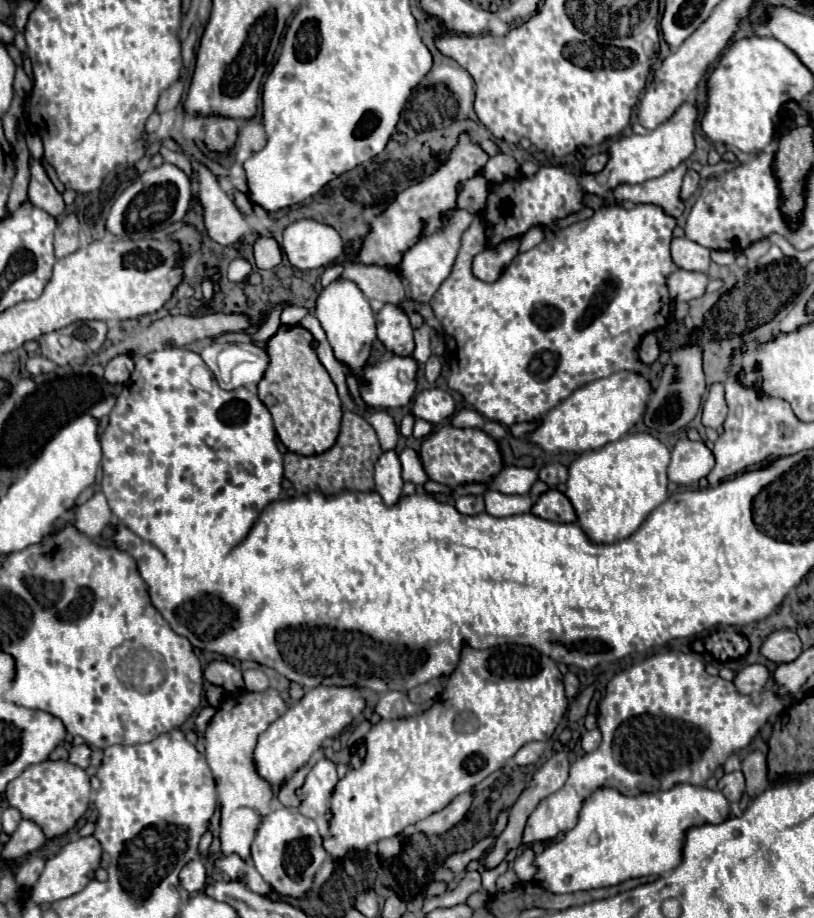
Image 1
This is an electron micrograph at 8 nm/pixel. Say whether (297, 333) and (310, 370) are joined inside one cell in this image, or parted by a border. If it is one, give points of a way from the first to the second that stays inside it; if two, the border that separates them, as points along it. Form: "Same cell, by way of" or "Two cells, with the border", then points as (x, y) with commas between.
Same cell, by way of (306, 353)

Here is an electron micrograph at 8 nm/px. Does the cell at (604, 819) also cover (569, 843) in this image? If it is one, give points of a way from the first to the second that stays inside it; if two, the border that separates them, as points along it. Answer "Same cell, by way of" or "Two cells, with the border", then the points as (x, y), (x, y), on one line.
Same cell, by way of (590, 820)

